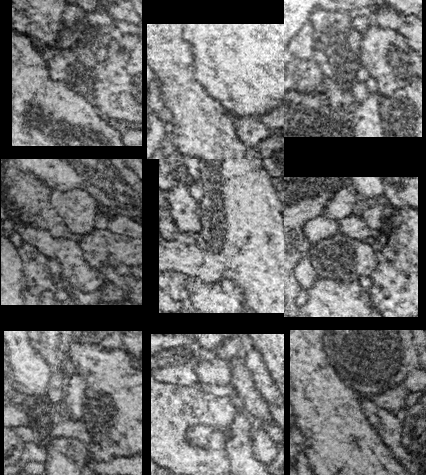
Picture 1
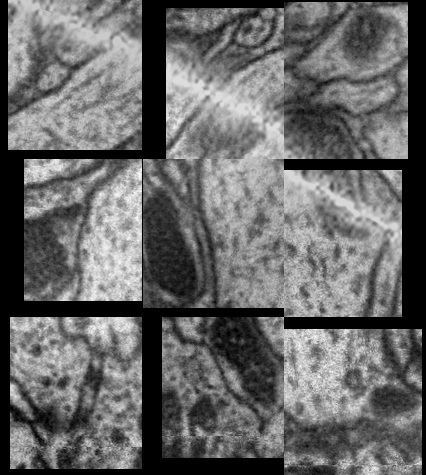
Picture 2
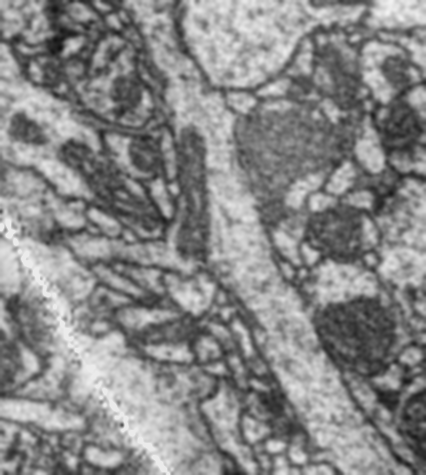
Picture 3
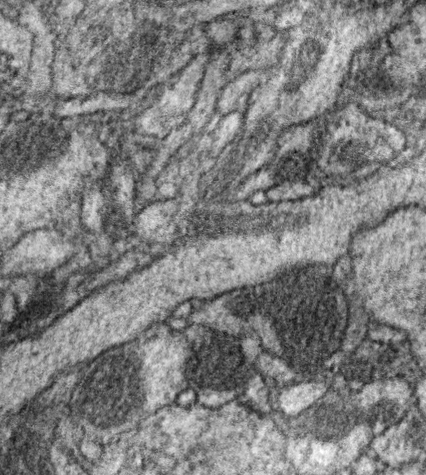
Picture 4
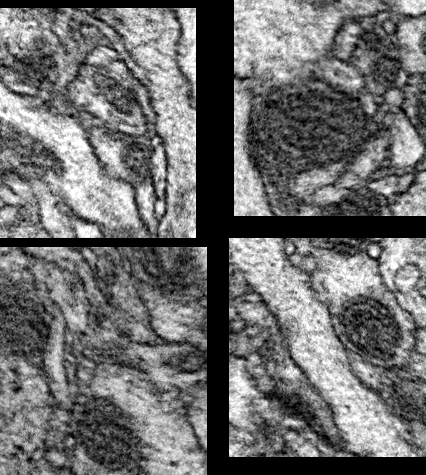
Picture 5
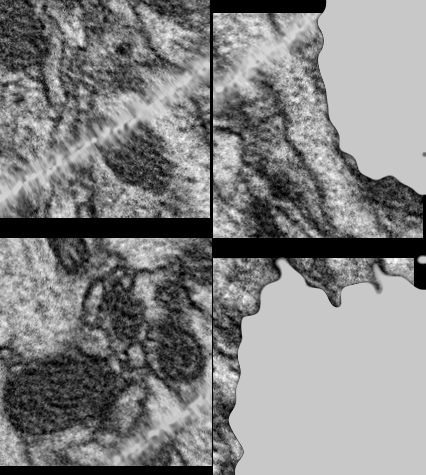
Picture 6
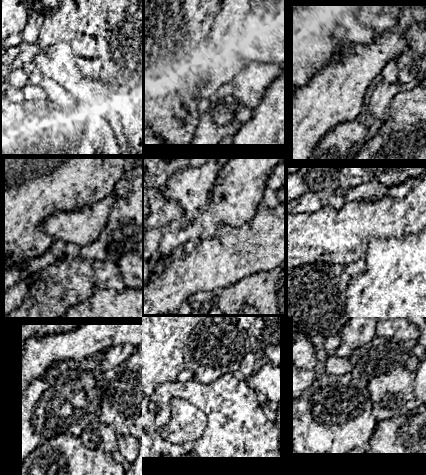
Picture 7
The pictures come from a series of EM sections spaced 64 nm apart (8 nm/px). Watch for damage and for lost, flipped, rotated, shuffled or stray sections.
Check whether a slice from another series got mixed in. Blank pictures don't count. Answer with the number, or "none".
2

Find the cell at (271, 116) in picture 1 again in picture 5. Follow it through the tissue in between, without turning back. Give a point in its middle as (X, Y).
(337, 73)

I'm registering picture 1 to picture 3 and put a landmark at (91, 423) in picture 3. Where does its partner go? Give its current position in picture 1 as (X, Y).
(87, 430)

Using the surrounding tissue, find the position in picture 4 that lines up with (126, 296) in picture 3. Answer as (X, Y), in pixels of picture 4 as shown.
(144, 167)

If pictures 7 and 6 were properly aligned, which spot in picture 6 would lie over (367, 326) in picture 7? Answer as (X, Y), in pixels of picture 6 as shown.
(93, 338)

